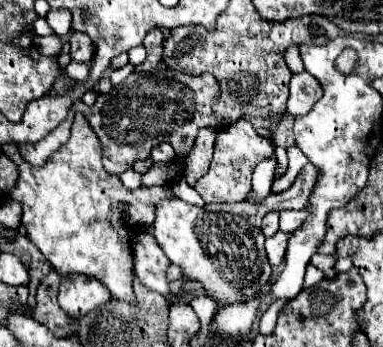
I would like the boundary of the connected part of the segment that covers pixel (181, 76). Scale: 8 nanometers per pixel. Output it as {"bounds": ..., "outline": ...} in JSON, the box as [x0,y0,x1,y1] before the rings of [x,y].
{"bounds":[72,70,222,174],"outline":[[[180,70],[132,72],[124,82],[114,86],[108,94],[100,94],[94,106],[78,100],[72,110],[82,112],[102,144],[104,168],[110,174],[122,174],[132,168],[132,162],[150,156],[150,150],[162,142],[172,144],[178,156],[186,156],[202,126],[222,128],[222,120],[214,114],[214,102],[220,98],[218,80],[212,74],[192,76]]]}

